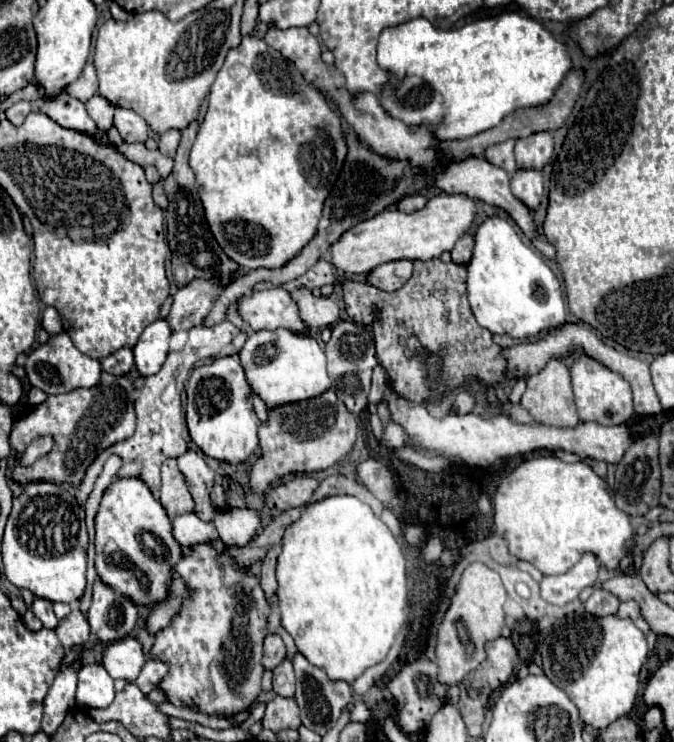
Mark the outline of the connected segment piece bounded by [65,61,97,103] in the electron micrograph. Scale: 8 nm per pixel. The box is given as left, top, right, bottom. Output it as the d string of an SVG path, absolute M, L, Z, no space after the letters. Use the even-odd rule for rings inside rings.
M89 61L85 67L83 67L83 73L79 79L75 79L73 83L69 83L65 87L65 91L71 95L71 97L77 97L79 101L87 101L89 97L97 95L97 75L95 75L95 67L93 63Z

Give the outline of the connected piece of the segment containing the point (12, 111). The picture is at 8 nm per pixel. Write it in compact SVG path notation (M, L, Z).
M17 101L15 105L11 105L11 107L5 111L5 115L7 115L7 119L9 119L13 125L21 125L31 111L33 111L33 107L31 107L29 101Z

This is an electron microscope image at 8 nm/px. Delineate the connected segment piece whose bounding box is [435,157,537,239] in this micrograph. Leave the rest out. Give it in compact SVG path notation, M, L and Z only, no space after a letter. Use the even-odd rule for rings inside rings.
M469 157L469 161L461 161L461 165L453 165L453 169L449 169L449 173L445 173L445 177L441 177L441 181L437 181L435 187L443 189L445 193L463 193L467 197L481 199L481 201L485 201L489 205L505 209L513 217L513 221L521 227L521 231L529 239L535 239L537 237L537 225L533 221L533 211L511 193L509 181L511 181L511 177L509 177L509 173L505 173L505 169L495 167L485 159Z

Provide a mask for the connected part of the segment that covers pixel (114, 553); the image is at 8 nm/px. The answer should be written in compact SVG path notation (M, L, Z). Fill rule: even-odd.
M137 477L117 479L103 495L95 515L95 567L101 581L133 605L157 605L169 595L173 567L183 559L181 545L173 537L173 525L165 507Z

